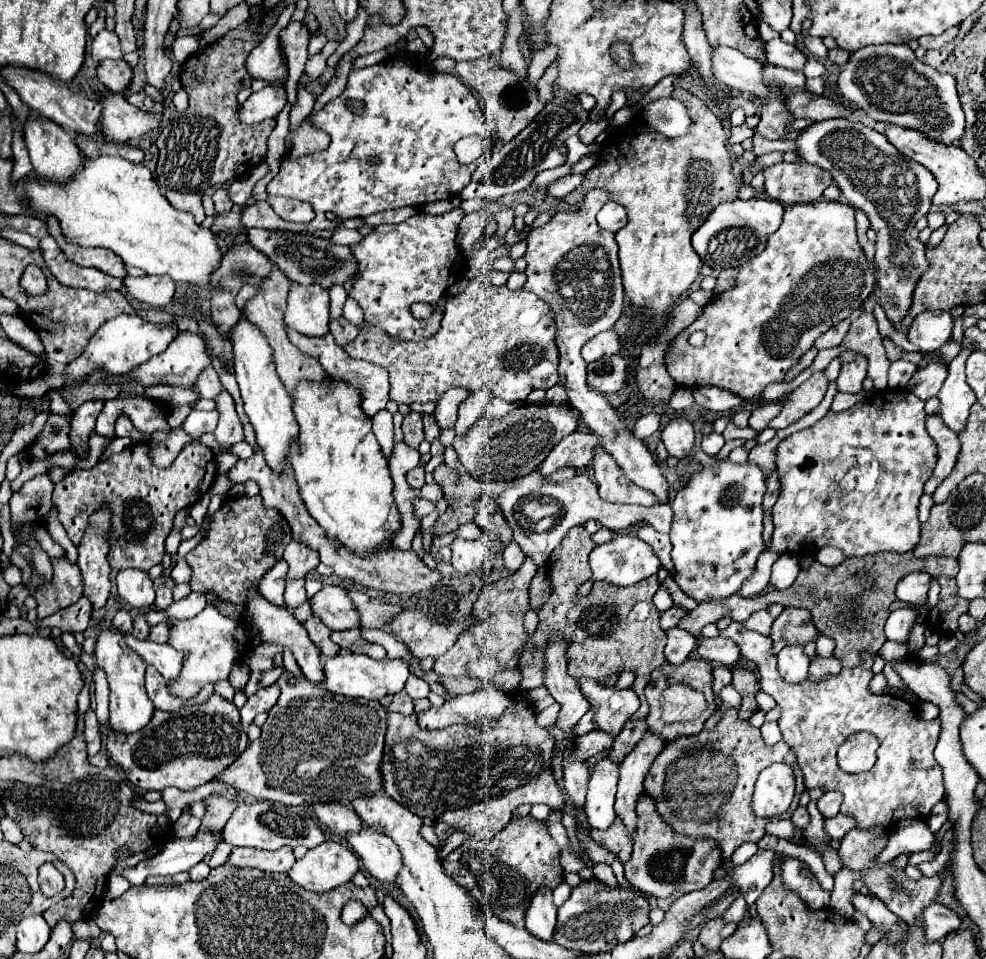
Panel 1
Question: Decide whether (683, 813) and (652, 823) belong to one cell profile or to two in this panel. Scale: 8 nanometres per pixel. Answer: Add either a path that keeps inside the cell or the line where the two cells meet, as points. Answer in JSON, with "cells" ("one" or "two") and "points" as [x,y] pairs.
{"cells":"two","points":[[644,790],[655,799],[657,811],[659,811],[663,821],[671,825],[675,831],[696,838],[714,839]]}

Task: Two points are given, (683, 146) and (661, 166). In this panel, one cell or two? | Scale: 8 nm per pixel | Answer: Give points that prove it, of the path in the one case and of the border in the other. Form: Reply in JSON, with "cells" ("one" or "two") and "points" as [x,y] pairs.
{"cells":"one","points":[[669,155]]}

